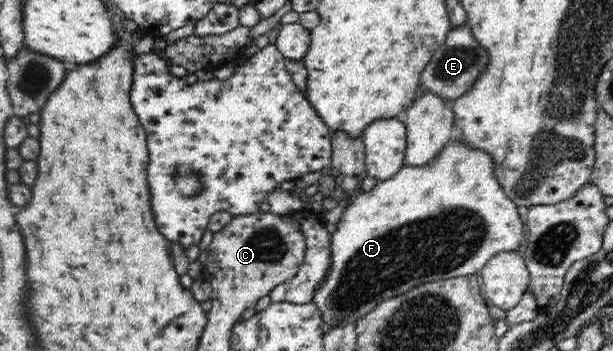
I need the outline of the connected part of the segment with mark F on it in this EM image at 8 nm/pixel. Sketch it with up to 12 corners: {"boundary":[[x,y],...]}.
{"boundary":[[458,141],[350,201],[311,301],[324,335],[525,240]]}

